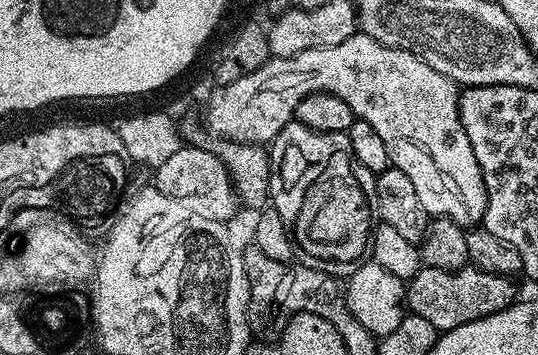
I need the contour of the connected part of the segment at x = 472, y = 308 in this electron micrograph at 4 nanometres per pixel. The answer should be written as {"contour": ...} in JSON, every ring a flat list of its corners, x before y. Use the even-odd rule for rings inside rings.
{"contour":[[471,264,462,267,461,270,443,270,442,268,430,268,421,265,420,271,415,274,406,286,406,306,409,311,422,320,434,324,438,332,462,328,462,324,470,324,474,320,482,320,486,316,494,316,494,312,502,312,506,307,517,301,516,286,511,277,503,274,491,274,485,270,479,270]]}

